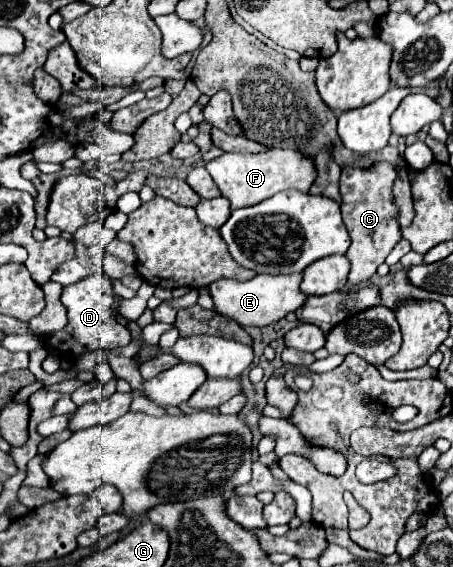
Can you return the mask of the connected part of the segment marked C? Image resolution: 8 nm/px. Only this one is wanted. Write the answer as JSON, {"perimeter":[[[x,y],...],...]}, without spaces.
{"perimeter":[[[375,164],[367,170],[343,168],[341,172],[341,196],[343,196],[341,212],[347,232],[351,236],[351,246],[345,254],[351,262],[347,288],[367,284],[369,278],[375,274],[377,266],[385,262],[387,252],[391,252],[395,242],[401,238],[397,224],[397,208],[391,200],[391,186],[395,176],[397,174],[391,164]]]}

